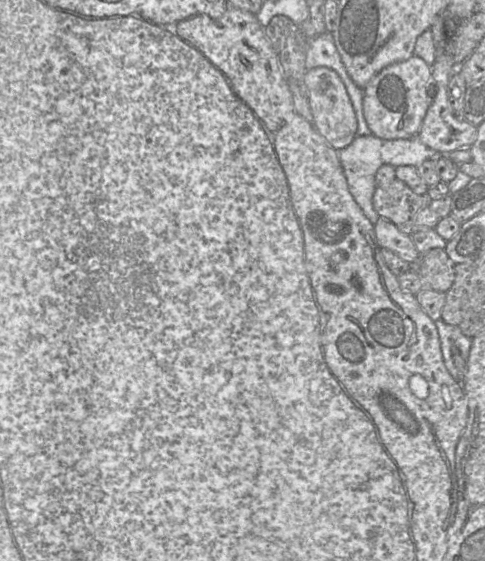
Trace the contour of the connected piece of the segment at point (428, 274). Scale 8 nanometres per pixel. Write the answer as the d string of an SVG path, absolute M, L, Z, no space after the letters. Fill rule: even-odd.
M431 249L417 263L417 271L424 289L446 292L455 279L455 263L449 258L445 249Z

